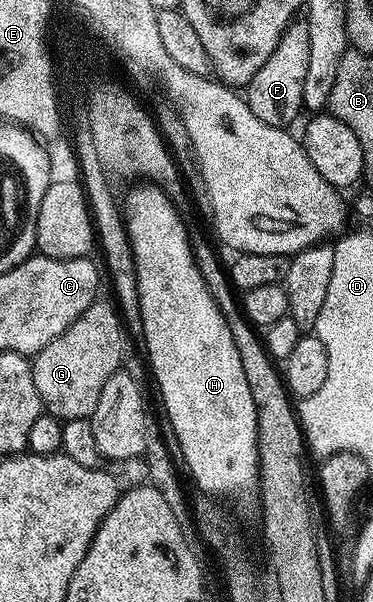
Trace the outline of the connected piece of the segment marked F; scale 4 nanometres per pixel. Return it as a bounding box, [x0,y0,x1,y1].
[246,20,310,128]

